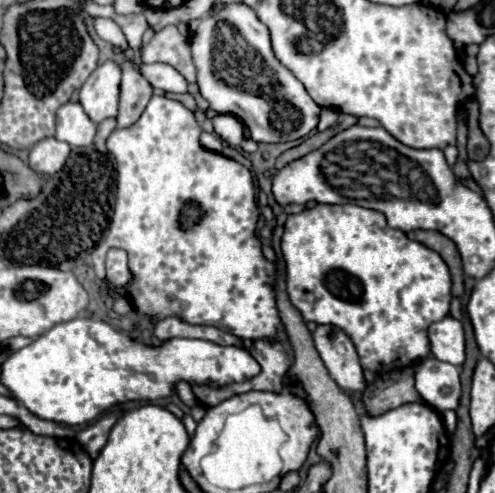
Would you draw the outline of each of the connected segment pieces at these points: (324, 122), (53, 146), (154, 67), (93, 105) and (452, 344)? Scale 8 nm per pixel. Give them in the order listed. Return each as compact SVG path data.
M324 108L324 110L322 110L322 114L320 114L318 130L322 132L322 130L330 128L332 124L336 124L336 120L338 120L338 110L334 110L334 108Z
M44 138L30 150L30 168L40 174L56 174L66 164L70 146L56 138Z
M142 64L144 78L164 92L186 92L186 78L168 64Z
M112 60L100 64L80 88L80 104L88 118L100 124L118 114L120 66Z
M450 316L428 326L430 354L442 362L460 366L466 358L463 324Z

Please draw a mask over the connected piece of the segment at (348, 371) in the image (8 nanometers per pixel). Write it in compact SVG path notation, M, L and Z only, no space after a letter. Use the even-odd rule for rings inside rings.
M318 326L314 330L314 344L330 376L342 390L354 392L366 388L356 348L340 328Z

